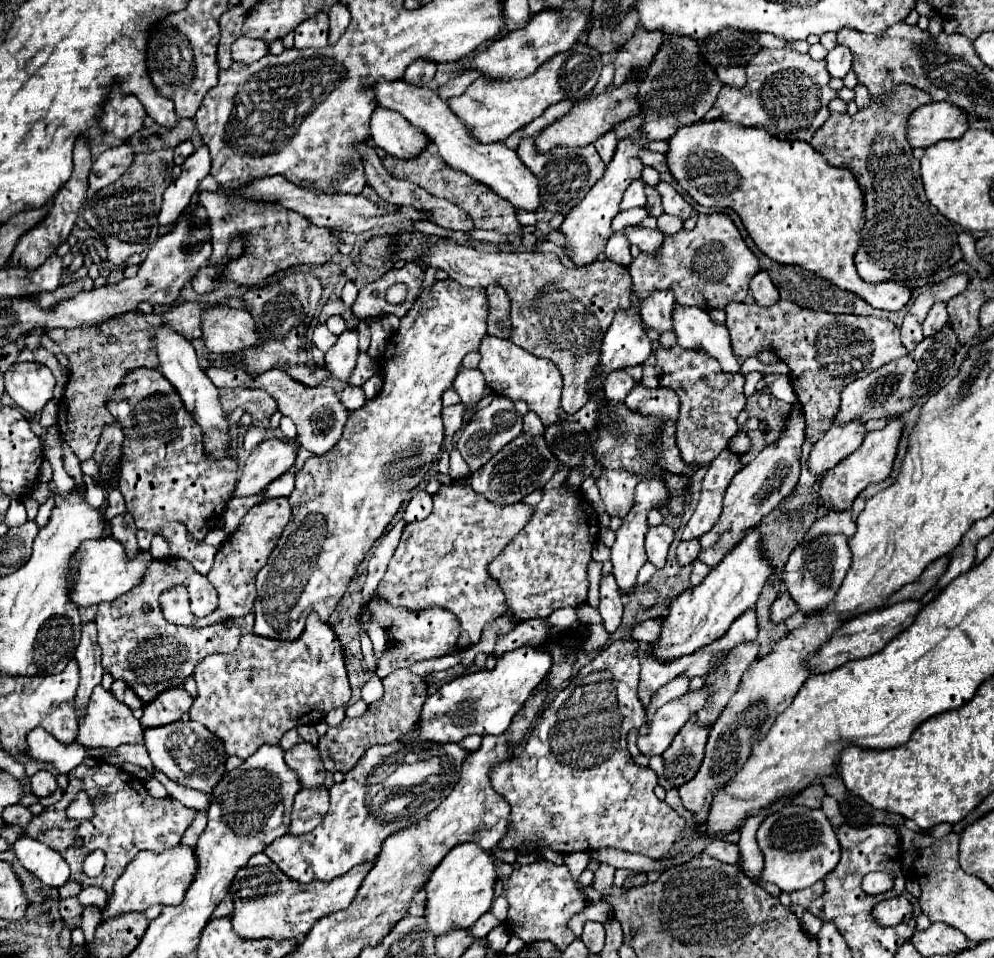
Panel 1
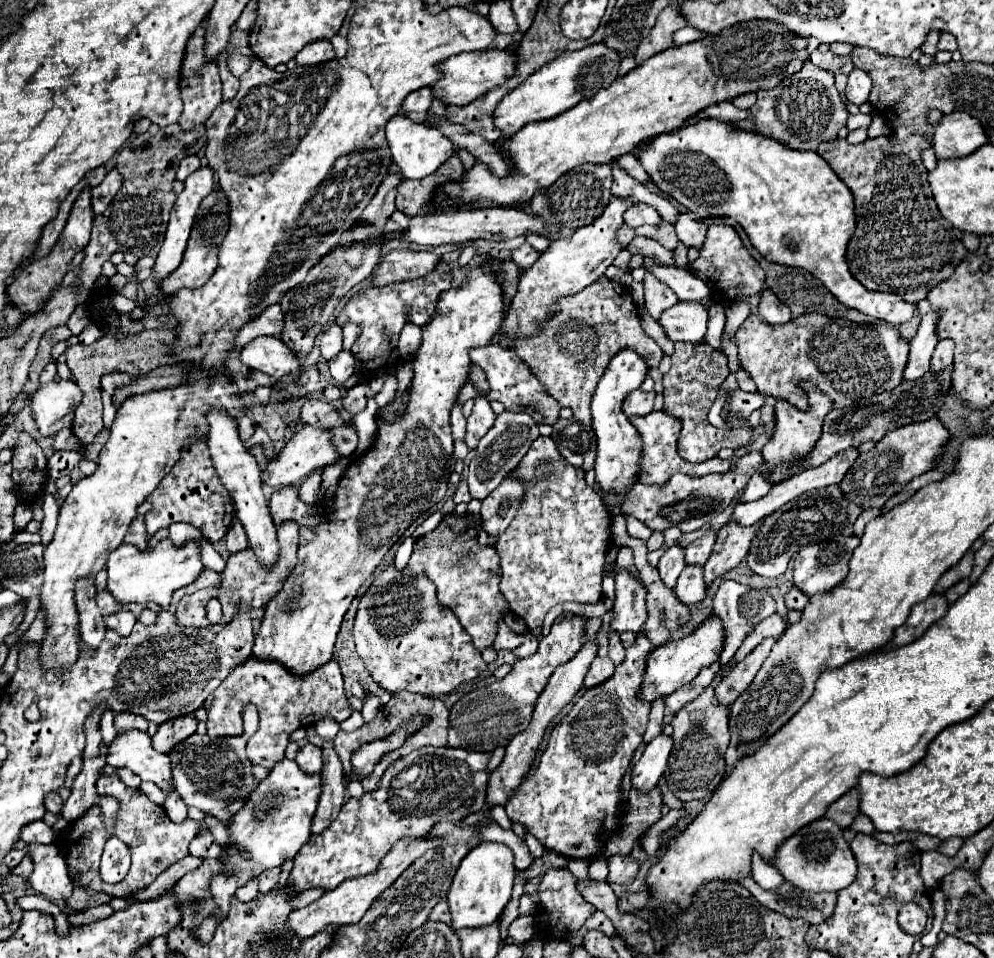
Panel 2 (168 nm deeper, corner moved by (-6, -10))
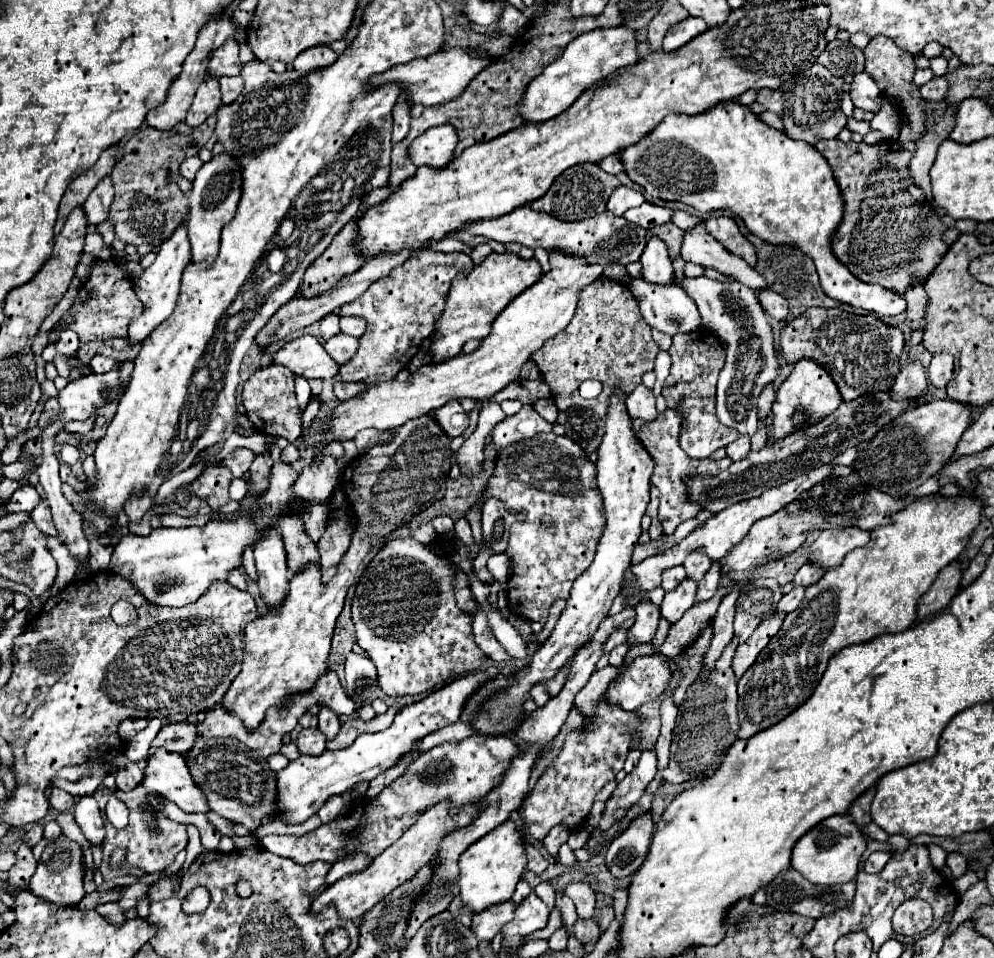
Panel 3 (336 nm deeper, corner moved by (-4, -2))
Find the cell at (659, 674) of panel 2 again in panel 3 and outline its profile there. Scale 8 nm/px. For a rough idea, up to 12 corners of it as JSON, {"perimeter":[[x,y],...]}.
{"perimeter":[[663,655],[637,657],[603,697],[625,711],[657,699],[671,681]]}

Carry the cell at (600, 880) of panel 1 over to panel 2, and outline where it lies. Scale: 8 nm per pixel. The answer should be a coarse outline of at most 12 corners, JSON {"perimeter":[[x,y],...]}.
{"perimeter":[[623,855],[609,857],[607,883],[631,885],[639,863]]}

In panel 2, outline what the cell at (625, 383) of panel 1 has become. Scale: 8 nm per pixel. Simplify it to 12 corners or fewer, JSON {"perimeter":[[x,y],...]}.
{"perimeter":[[633,391],[625,397],[627,417],[653,411],[655,391]]}

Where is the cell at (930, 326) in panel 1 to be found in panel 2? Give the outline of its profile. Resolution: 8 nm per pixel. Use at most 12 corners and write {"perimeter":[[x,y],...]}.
{"perimeter":[[941,339],[931,367],[941,371],[953,365],[953,339]]}

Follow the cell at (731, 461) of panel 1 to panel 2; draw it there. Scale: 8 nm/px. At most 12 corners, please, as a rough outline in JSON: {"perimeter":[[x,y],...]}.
{"perimeter":[[715,529],[685,547],[685,561],[703,565],[713,551]]}

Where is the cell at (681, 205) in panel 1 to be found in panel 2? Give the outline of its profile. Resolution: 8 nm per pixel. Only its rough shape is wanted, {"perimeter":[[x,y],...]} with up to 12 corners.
{"perimeter":[[679,213],[675,229],[681,243],[701,247],[707,223]]}

